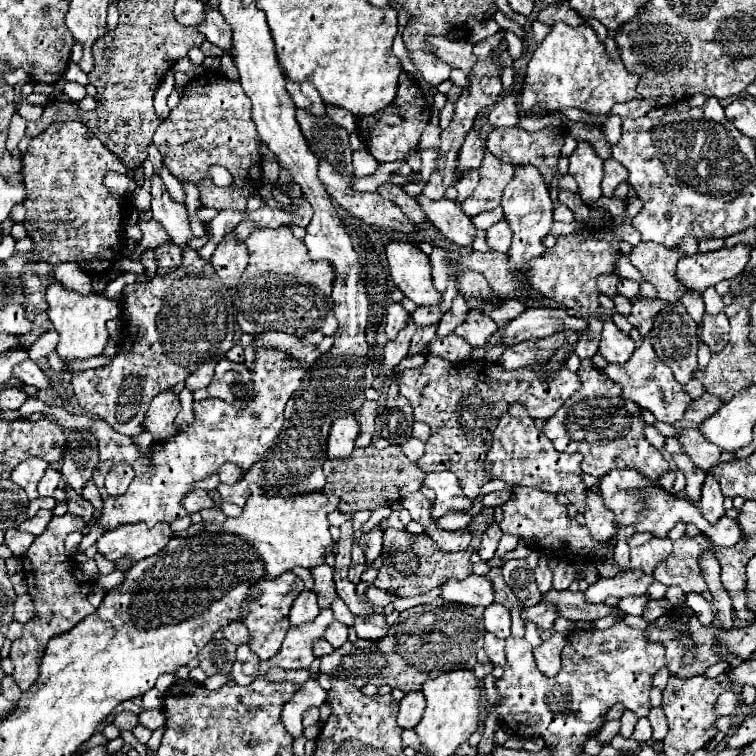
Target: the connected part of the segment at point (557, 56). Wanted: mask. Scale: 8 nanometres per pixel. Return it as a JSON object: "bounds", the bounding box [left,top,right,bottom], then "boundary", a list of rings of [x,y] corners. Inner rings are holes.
{"bounds":[520,22,640,114],"boundary":[[[556,22],[550,34],[532,54],[520,100],[522,108],[528,114],[536,104],[548,110],[572,106],[588,114],[608,114],[614,104],[640,98],[636,86],[638,76],[632,76],[624,68],[622,60],[612,60],[606,54],[606,48],[596,38],[592,26],[582,24],[578,28],[572,28],[564,22]]]}

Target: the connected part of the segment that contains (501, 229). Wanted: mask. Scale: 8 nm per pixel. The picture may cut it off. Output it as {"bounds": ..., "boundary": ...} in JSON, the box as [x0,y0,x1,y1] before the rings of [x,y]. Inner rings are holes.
{"bounds":[486,220,512,252],"boundary":[[[500,220],[492,228],[486,230],[486,242],[492,252],[508,252],[512,242],[512,230],[508,228],[506,220]]]}

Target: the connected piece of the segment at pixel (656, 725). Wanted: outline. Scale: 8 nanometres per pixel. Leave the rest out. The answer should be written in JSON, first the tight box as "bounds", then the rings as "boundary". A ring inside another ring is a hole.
{"bounds":[648,706,668,742],"boundary":[[[658,706],[658,708],[650,708],[648,720],[650,720],[650,724],[652,724],[652,730],[654,730],[654,734],[652,734],[652,740],[654,740],[654,742],[658,742],[658,740],[664,740],[666,732],[668,732],[668,722],[666,722],[666,716],[664,716],[662,708],[660,708],[660,706]]]}

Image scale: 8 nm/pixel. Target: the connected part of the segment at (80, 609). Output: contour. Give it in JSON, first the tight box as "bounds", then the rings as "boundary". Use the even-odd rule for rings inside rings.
{"bounds":[10,514,96,692],"boundary":[[[64,514],[62,518],[54,516],[46,532],[40,538],[36,538],[34,544],[22,556],[28,594],[34,600],[34,618],[24,626],[22,636],[16,642],[12,642],[12,648],[10,648],[10,660],[14,664],[12,678],[22,692],[26,692],[36,682],[38,672],[40,672],[40,660],[42,660],[48,640],[58,634],[68,632],[80,620],[84,620],[96,610],[88,602],[92,582],[88,582],[76,566],[68,566],[68,558],[64,552],[64,540],[68,532],[82,530],[82,526],[84,522],[78,516],[72,516],[72,514]]]}

